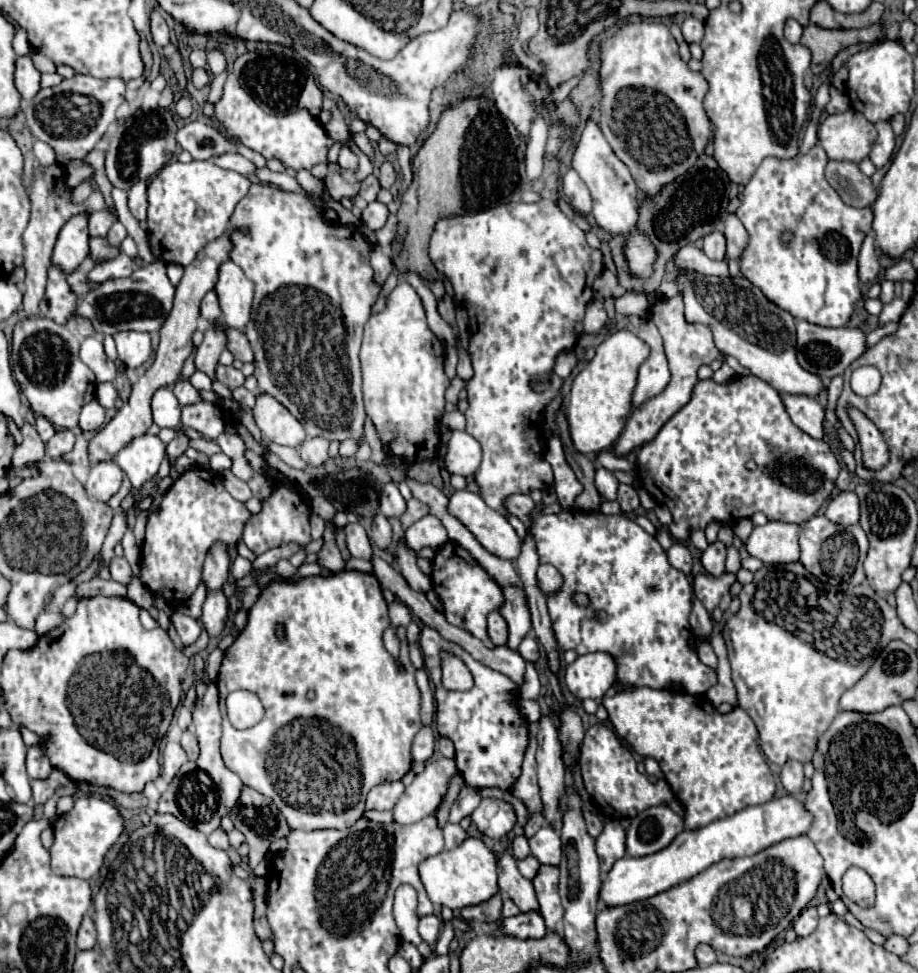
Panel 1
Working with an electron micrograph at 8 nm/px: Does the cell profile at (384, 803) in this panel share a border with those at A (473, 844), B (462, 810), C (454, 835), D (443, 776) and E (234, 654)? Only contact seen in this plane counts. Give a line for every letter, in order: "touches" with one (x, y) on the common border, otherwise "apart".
A: apart
B: apart
C: apart
D: touches (398, 799)
E: touches (377, 785)

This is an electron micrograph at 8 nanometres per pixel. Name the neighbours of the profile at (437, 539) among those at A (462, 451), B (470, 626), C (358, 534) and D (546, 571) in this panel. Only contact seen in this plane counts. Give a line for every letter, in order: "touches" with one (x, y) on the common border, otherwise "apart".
A: apart
B: touches (441, 545)
C: apart
D: apart

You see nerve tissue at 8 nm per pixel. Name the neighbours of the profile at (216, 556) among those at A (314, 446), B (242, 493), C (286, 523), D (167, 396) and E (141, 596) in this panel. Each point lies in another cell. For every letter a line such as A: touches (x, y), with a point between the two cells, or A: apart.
A: apart
B: apart
C: apart
D: apart
E: apart

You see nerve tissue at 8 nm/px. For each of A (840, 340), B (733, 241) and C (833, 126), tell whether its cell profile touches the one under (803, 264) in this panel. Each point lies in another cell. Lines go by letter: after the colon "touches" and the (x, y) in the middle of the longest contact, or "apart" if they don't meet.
A: touches (821, 325)
B: touches (746, 231)
C: touches (824, 151)

